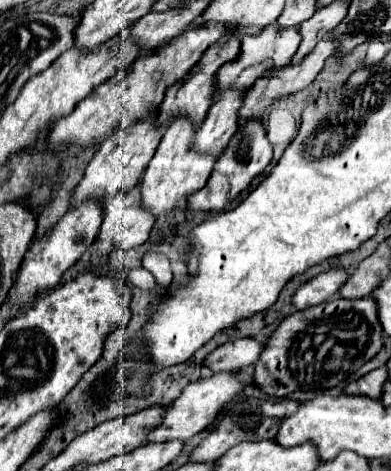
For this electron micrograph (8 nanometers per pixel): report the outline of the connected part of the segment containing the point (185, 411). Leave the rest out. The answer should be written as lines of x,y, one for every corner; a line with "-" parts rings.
214,373
206,379
198,379
194,383
188,383
182,391
182,395
170,403
166,415
164,415
164,421
148,435
148,441
156,441
156,443
162,443
162,441
170,441
170,439
190,439
192,435
196,435
198,431
210,427
218,413
230,403
234,401
244,387
250,387
254,385
254,375
246,375
246,377
240,377
240,373

